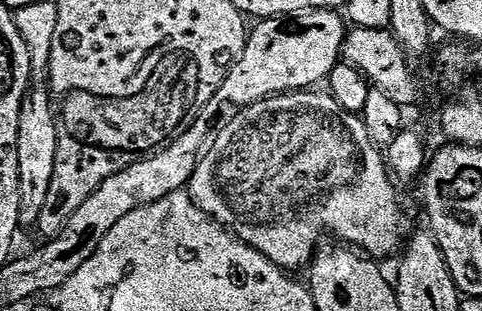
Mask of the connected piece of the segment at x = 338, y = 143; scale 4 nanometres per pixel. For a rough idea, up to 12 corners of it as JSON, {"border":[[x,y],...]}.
{"border":[[330,92],[234,115],[189,183],[288,272],[326,234],[384,260],[385,154]]}

